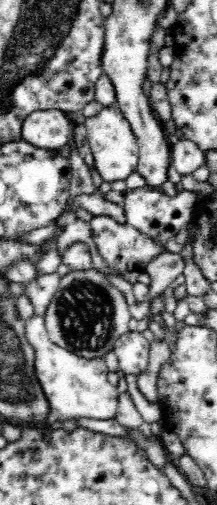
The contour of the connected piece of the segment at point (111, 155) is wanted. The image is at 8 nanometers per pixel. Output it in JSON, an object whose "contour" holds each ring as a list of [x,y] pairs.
{"contour":[[[115,104],[104,107],[95,116],[85,117],[81,124],[86,128],[86,135],[95,158],[95,168],[103,180],[106,182],[125,180],[128,174],[136,170],[139,161],[139,144],[131,124],[126,120],[119,106]]]}

